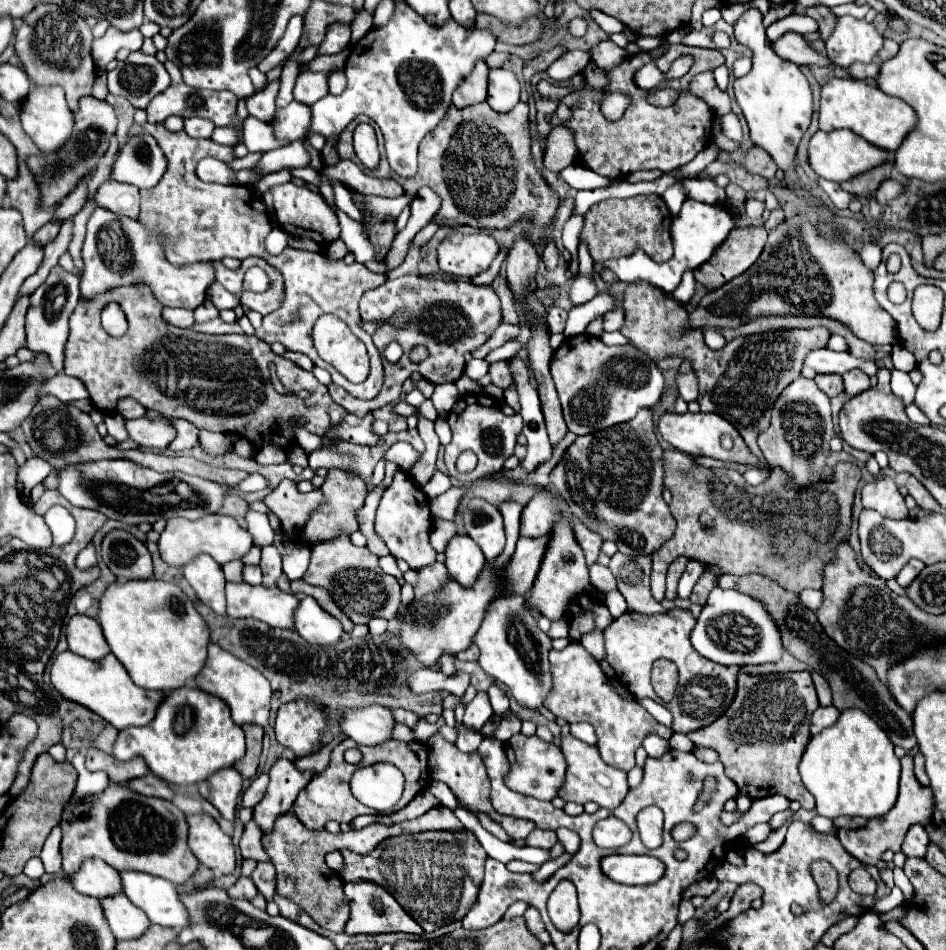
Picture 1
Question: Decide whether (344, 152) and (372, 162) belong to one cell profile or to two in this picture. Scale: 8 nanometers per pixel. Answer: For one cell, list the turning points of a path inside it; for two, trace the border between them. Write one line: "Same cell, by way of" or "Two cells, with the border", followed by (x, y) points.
Two cells, with the border (360, 165), (360, 160), (357, 158), (357, 155), (354, 152), (352, 137), (354, 130), (360, 123), (370, 123)

